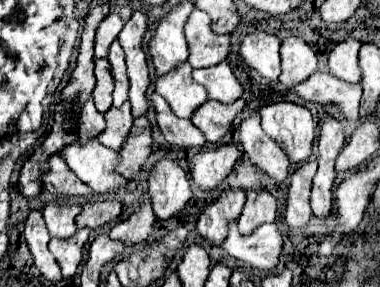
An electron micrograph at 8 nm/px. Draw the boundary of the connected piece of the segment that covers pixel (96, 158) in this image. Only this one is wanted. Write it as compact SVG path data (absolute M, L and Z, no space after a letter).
M89 140L87 144L71 144L61 152L69 168L85 182L95 194L105 194L119 190L127 180L117 172L119 154L105 148L99 140Z

